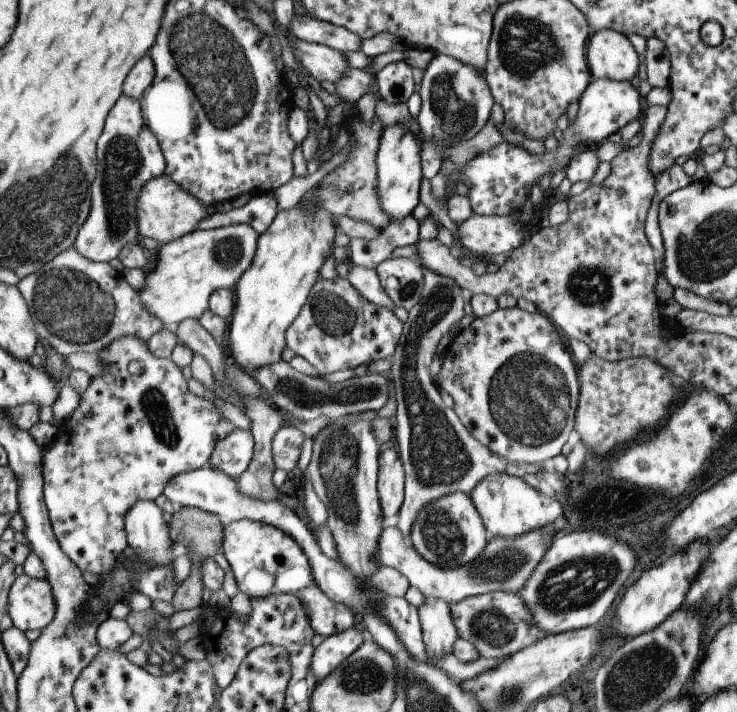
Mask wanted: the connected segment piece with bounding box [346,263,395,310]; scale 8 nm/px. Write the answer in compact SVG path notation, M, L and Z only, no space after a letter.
M348 263L346 279L355 290L359 291L359 294L365 300L386 309L393 310L395 308L391 299L382 289L375 269L367 269Z

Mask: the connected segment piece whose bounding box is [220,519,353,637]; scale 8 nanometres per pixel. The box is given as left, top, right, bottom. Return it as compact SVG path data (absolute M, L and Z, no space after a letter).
M249 519L224 523L220 551L227 561L239 591L249 598L261 599L270 594L290 594L299 599L311 630L319 636L343 632L353 626L353 614L348 606L332 601L315 584L308 558L289 535L271 525Z

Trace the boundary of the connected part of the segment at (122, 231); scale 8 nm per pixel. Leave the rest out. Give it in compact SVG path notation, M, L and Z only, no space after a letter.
M119 96L105 118L105 128L96 142L95 180L90 190L90 211L74 238L73 248L93 262L107 263L122 246L139 241L136 232L135 199L140 188L164 171L164 156L155 135L145 126L138 100Z

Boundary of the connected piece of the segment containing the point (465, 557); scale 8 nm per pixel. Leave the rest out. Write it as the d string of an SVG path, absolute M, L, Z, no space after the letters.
M454 492L424 504L410 526L408 542L431 564L441 568L465 565L477 558L488 541L487 530L469 495Z

